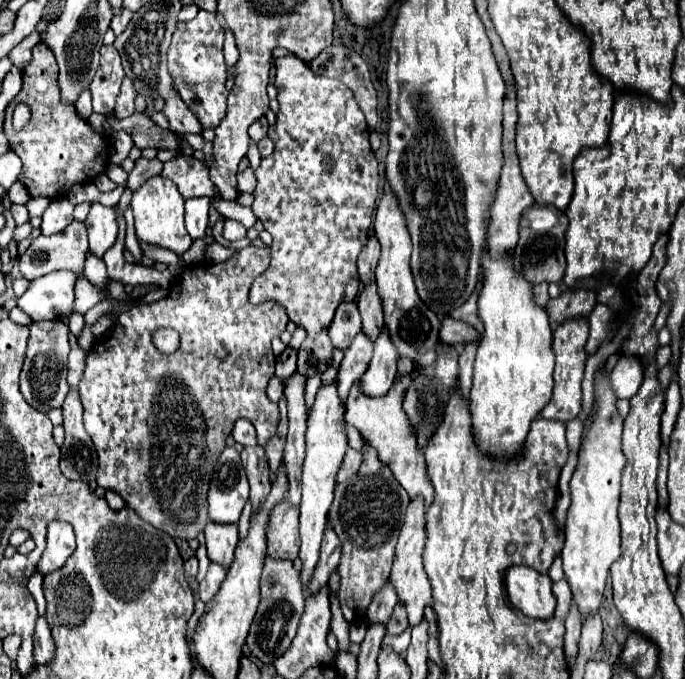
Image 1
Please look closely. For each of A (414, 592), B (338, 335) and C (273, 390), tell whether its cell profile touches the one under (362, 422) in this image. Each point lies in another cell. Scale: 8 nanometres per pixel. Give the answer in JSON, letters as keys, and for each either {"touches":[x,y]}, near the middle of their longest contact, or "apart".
{"A":{"touches":[422,497]},"B":"apart","C":"apart"}

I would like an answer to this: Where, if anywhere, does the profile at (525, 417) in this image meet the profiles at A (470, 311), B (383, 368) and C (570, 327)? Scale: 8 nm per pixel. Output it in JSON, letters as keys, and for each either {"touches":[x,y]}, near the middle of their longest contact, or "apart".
{"A":{"touches":[477,307]},"B":"apart","C":{"touches":[552,372]}}

